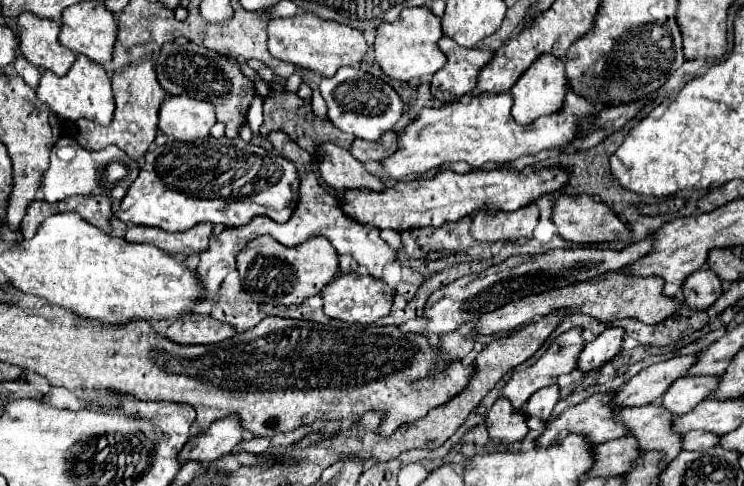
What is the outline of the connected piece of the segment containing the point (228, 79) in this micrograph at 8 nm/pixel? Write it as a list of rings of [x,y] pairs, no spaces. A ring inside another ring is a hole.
[[[167,42],[167,44],[163,44],[163,48],[159,52],[159,58],[155,62],[155,72],[157,72],[157,80],[159,80],[161,88],[169,96],[187,94],[191,98],[213,102],[215,110],[217,110],[217,120],[227,124],[225,134],[229,138],[239,136],[237,128],[247,122],[247,110],[255,96],[255,88],[253,88],[253,82],[241,74],[239,64],[235,60],[223,58],[217,52],[207,50],[193,42],[183,44],[183,46],[175,44],[175,42]]]

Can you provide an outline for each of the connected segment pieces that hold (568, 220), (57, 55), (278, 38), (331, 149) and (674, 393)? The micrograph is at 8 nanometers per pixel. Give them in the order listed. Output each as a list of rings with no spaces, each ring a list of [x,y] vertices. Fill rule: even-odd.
[[[557,194],[553,202],[551,222],[557,226],[559,236],[573,244],[599,244],[605,240],[629,240],[631,238],[629,226],[623,224],[607,204],[597,202],[593,200],[593,196],[587,196],[587,194],[579,194],[579,196]]]
[[[23,12],[23,16],[17,18],[17,34],[21,54],[37,68],[63,76],[75,62],[75,54],[59,44],[59,24],[53,20]]]
[[[299,12],[291,18],[275,18],[269,22],[269,52],[271,56],[291,62],[299,68],[309,68],[321,76],[333,76],[341,66],[359,66],[363,54],[367,52],[367,42],[363,34],[347,24],[323,20],[315,14]]]
[[[325,142],[317,146],[315,152],[317,172],[323,182],[337,192],[345,192],[349,188],[367,188],[367,190],[383,190],[383,182],[369,174],[359,160],[355,160],[345,148],[337,144]]]
[[[685,376],[679,378],[663,396],[663,406],[675,416],[691,412],[701,400],[711,396],[719,384],[717,376]]]

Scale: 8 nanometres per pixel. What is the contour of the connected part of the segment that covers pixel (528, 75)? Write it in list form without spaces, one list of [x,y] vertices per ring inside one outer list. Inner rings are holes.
[[[539,56],[511,88],[513,118],[517,120],[517,124],[531,124],[539,116],[555,114],[555,112],[559,112],[559,108],[563,108],[565,94],[567,94],[567,88],[565,88],[565,64],[563,64],[563,60],[559,60],[555,56]]]

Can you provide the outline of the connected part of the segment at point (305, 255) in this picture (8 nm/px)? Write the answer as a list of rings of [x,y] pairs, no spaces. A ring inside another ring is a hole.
[[[257,236],[237,254],[241,286],[257,304],[301,304],[309,296],[319,294],[321,288],[337,276],[337,268],[337,252],[327,242],[327,238],[321,236],[293,248],[279,244],[271,236]]]

